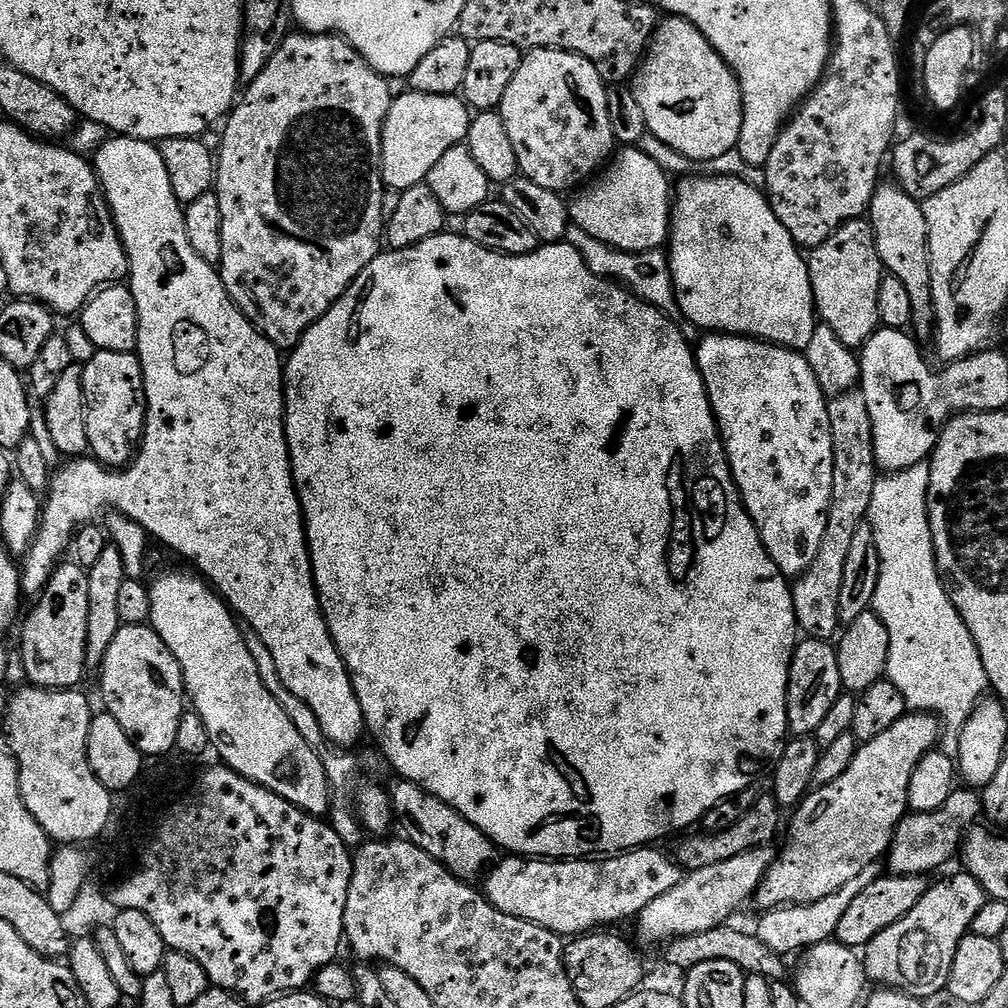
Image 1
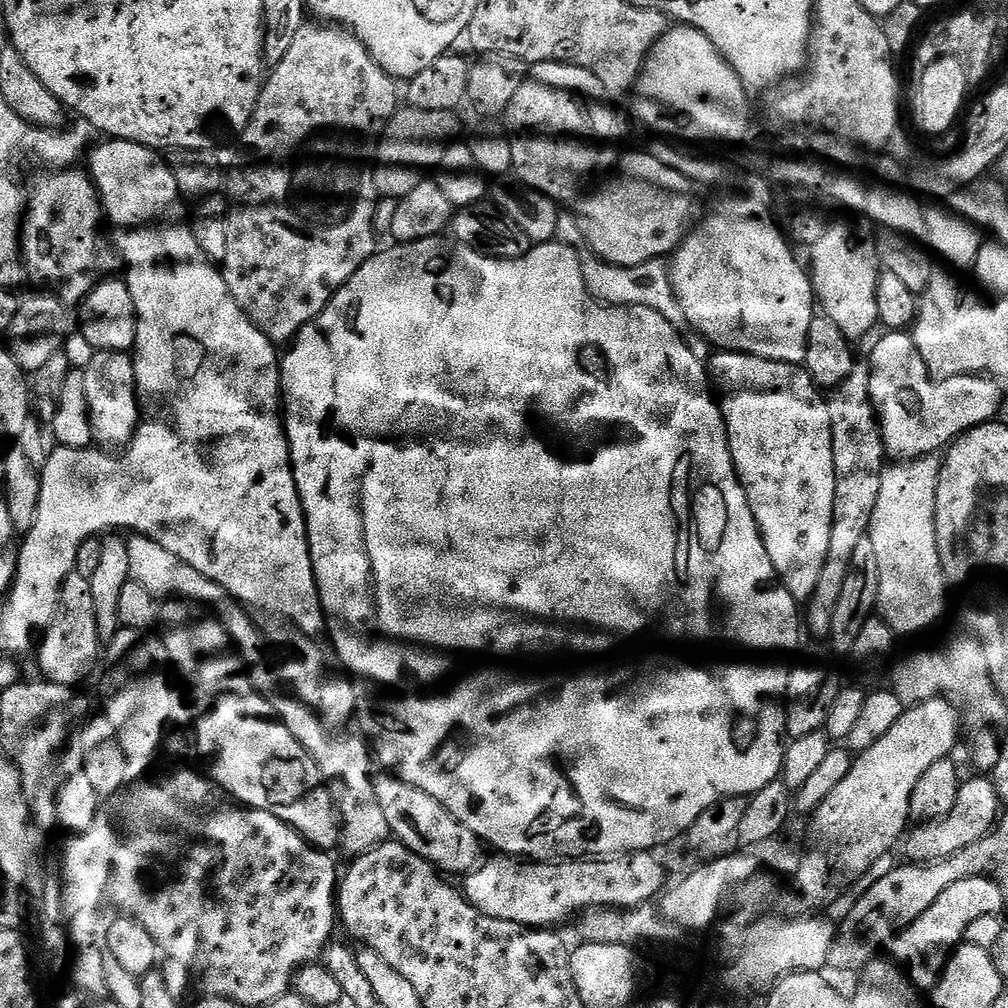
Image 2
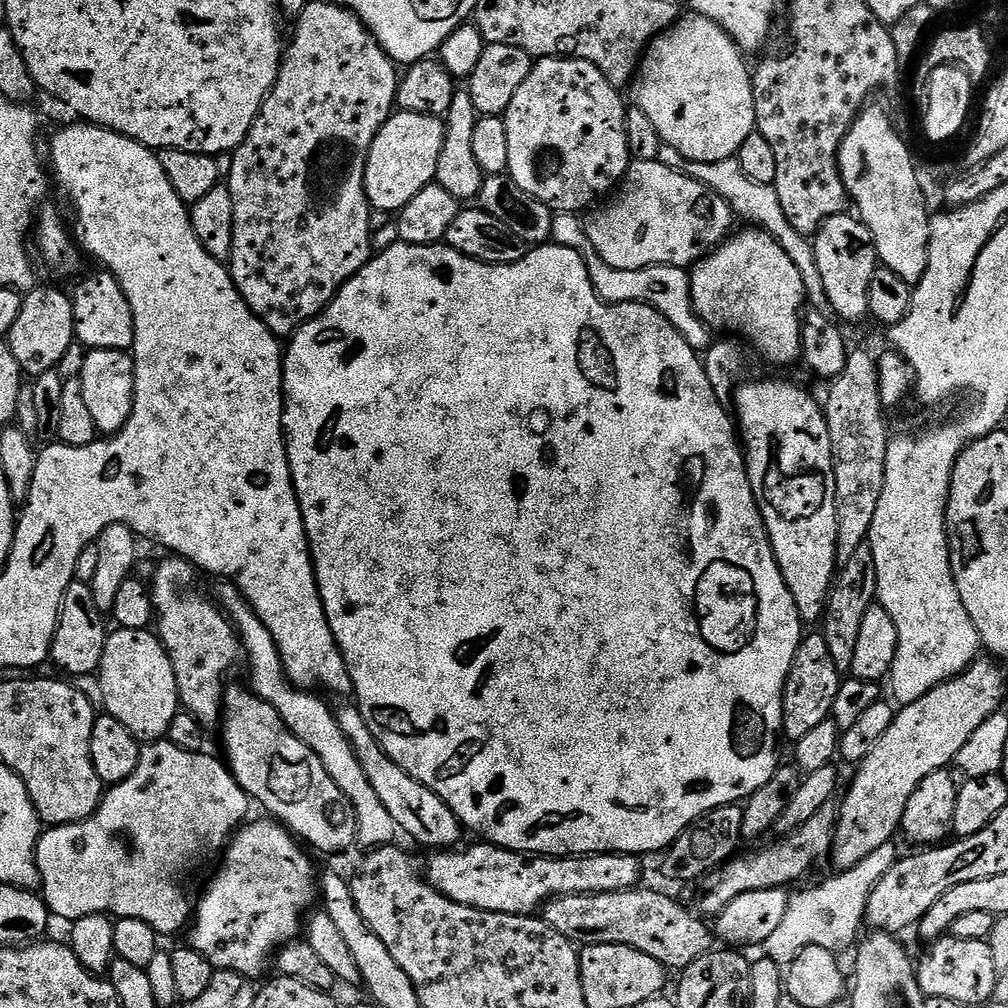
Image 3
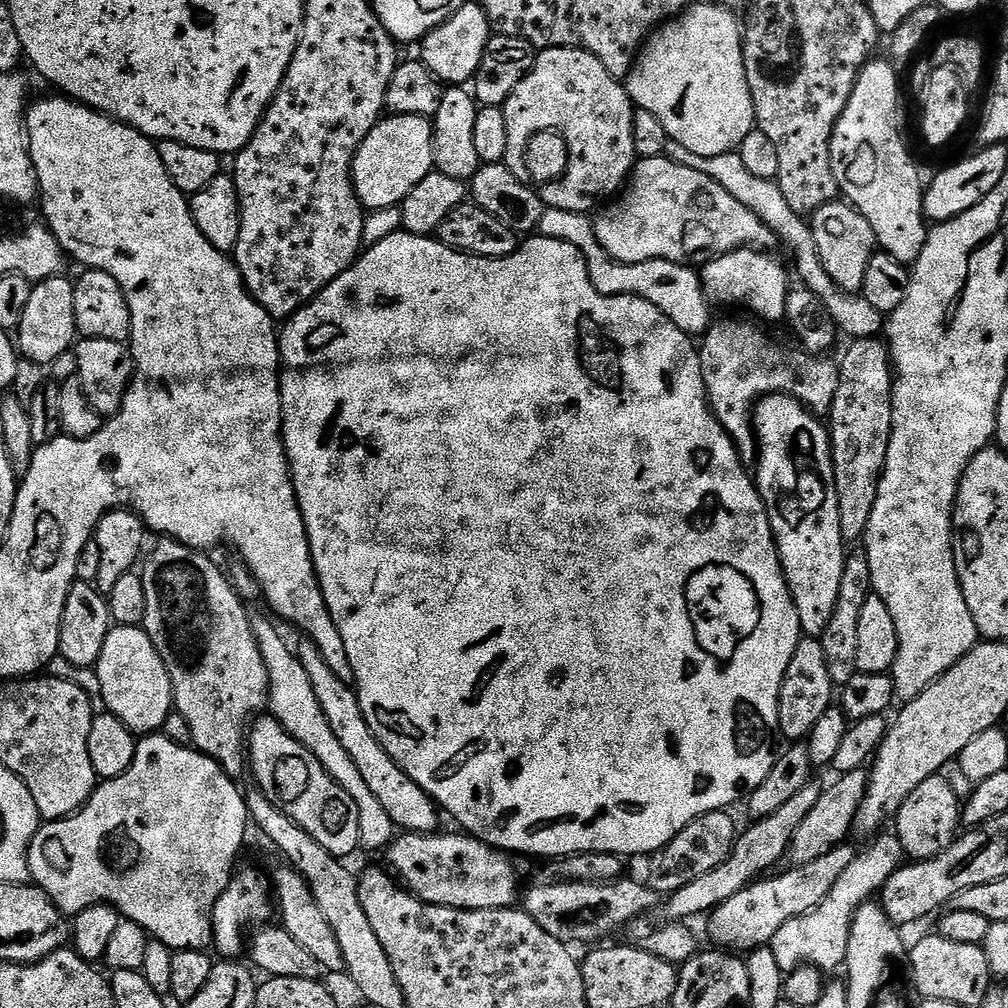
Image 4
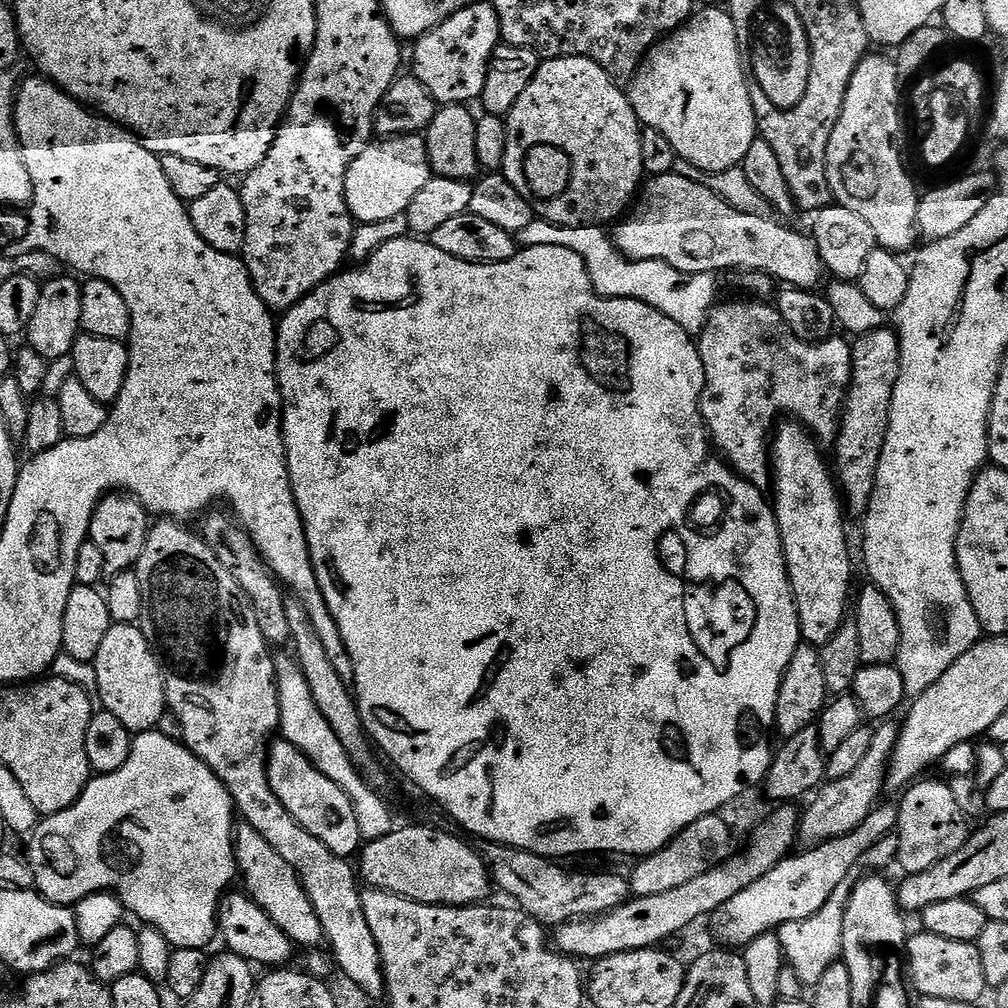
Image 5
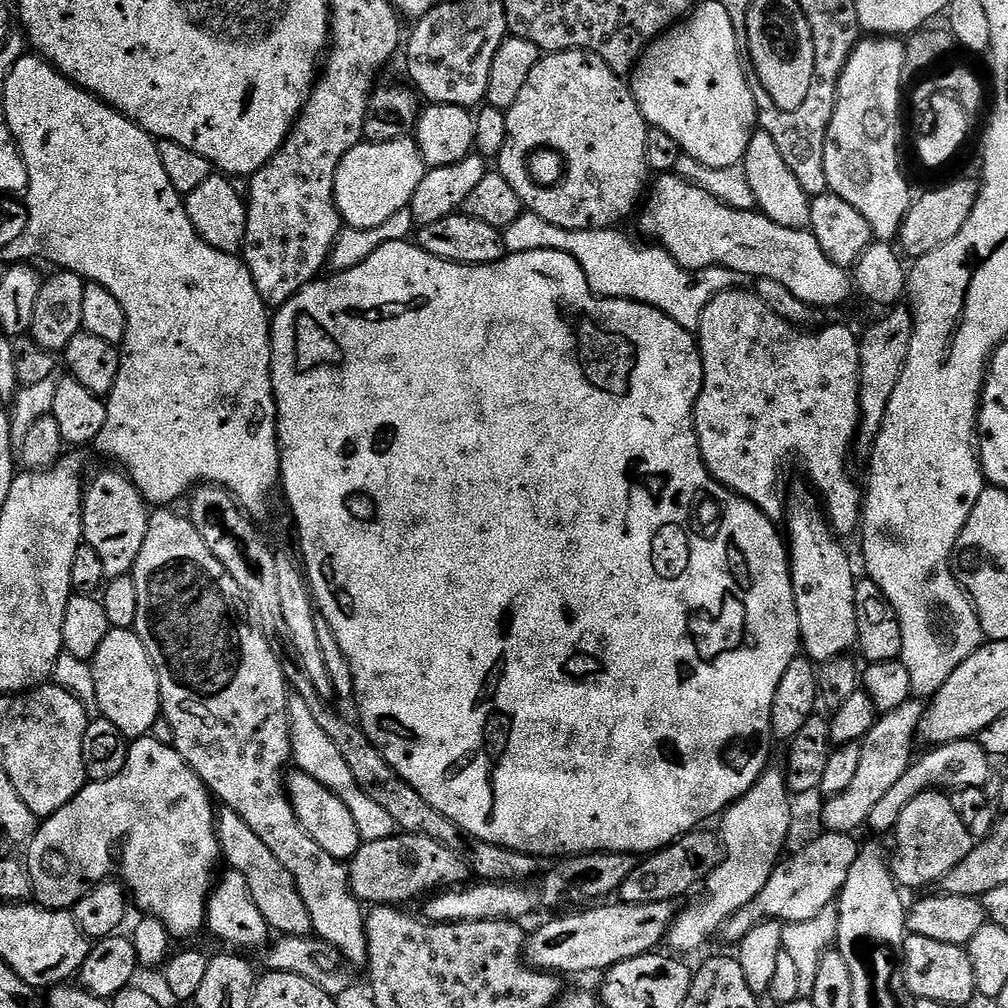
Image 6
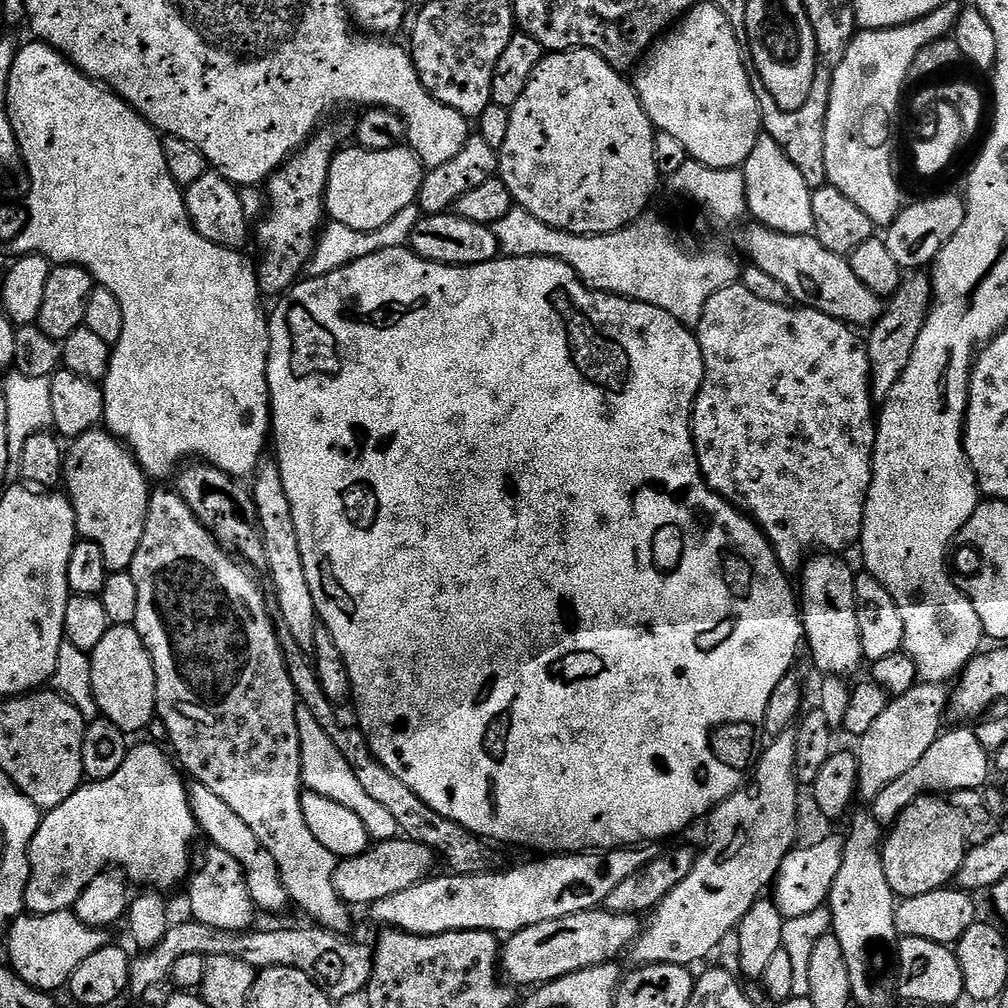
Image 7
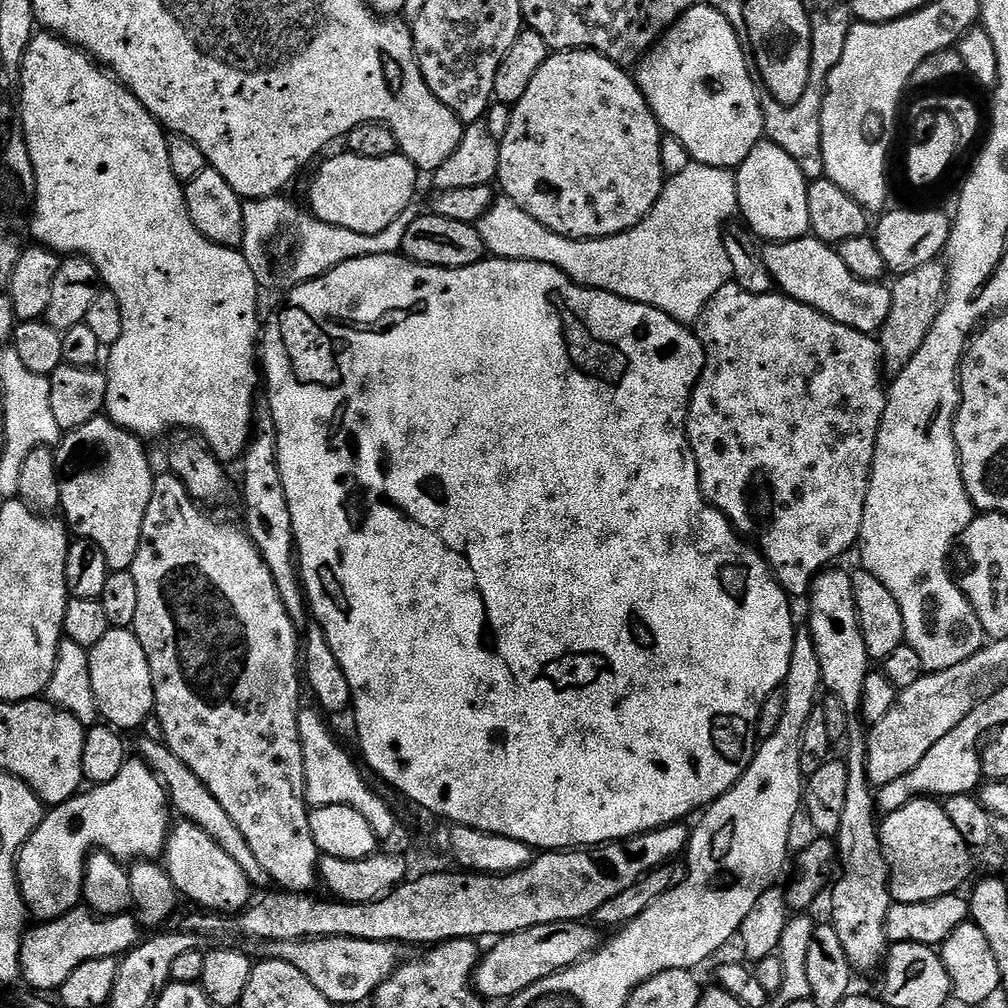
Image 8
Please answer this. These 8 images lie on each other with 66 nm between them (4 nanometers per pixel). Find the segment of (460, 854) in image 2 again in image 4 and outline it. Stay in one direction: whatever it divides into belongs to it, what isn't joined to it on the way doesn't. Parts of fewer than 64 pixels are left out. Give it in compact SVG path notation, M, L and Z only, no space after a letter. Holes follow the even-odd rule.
M304 638L301 641L300 645L298 643L295 645L294 651L299 656L306 674L310 674L310 686L314 686L318 706L322 706L322 714L326 714L326 722L330 722L330 730L334 730L334 734L338 738L338 742L342 742L346 754L350 754L354 766L358 766L358 774L362 774L366 786L370 786L370 791L376 795L378 802L382 802L382 806L386 806L386 814L390 814L397 829L404 832L435 833L439 829L436 827L440 824L441 816L436 801L426 795L392 761L390 754L386 754L386 750L378 742L378 738L374 738L374 734L366 722L366 714L362 714L362 706L356 697L355 687L342 682L342 678L338 678L334 674L334 670L330 670L330 666L326 666L325 659L322 658L312 640Z

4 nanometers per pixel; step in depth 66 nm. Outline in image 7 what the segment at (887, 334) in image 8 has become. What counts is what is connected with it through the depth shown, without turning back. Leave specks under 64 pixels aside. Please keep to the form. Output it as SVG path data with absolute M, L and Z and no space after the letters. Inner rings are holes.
M912 274L903 281L900 289L887 301L880 319L871 325L866 336L870 370L872 371L872 398L882 402L894 390L894 386L902 378L906 366L910 362L910 354L914 354L914 342L918 342L918 334L922 334L922 326L926 322L932 299L932 281L927 275Z

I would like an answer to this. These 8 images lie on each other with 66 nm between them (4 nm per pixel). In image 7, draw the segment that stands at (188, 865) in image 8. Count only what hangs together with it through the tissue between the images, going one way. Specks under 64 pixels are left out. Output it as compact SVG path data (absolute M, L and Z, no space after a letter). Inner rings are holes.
M213 846L205 852L197 851L190 861L191 872L186 881L188 904L192 907L193 921L214 926L223 932L247 932L258 916L258 909L247 889L247 878L242 866L224 850Z

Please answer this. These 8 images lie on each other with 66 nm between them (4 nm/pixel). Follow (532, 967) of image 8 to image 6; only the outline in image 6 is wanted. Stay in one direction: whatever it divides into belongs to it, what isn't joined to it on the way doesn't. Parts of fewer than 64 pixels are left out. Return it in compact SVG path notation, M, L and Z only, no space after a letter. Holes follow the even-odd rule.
M671 900L664 902L646 902L645 904L626 904L623 902L615 902L616 904L608 904L612 902L604 902L599 906L588 906L585 912L576 912L573 916L560 916L557 920L552 920L549 924L544 924L536 933L529 935L526 940L526 959L533 968L540 969L541 972L550 972L553 974L565 974L564 972L597 972L597 974L603 974L608 971L609 968L615 966L618 962L626 962L630 958L638 958L639 956L645 956L648 952L655 952L661 945L665 943L668 930L672 926L672 921L676 919L678 915L678 908Z

